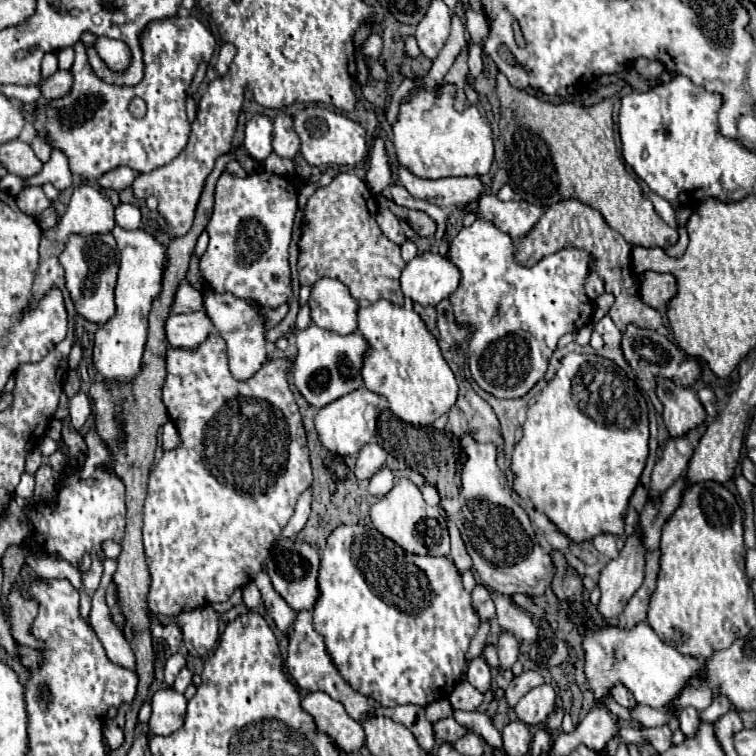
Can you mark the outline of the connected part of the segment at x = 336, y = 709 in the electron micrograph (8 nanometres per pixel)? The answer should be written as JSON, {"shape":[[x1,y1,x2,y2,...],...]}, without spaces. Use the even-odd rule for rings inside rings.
{"shape":[[308,693,302,699,302,709,314,719,320,733,328,735,342,753,358,753,364,745,364,729,326,693]]}

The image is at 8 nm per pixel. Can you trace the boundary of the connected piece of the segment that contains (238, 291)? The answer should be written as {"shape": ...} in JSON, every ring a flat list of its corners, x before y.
{"shape":[[224,171,216,185,216,205,214,213,206,225,210,243,206,253,200,257,200,275,216,293,232,293,236,297,248,297,262,307,278,307,292,295,290,285,290,265,288,247,292,239,292,225,298,211,298,191,296,185,280,175,266,175,266,171,256,171,246,177,236,177]]}

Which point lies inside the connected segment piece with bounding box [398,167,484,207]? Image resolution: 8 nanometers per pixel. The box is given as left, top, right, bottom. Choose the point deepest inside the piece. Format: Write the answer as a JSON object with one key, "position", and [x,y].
{"position":[459,191]}

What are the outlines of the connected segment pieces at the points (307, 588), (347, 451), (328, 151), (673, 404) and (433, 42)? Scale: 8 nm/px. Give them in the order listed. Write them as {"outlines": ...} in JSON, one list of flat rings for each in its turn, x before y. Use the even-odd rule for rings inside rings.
{"outlines":[[[280,539,272,545,270,555,266,559,266,567,272,579,274,589,282,595,282,599,294,609,314,609,320,591,318,591,318,569,320,569,320,555,316,549,312,549,308,543,298,539],[280,553,280,555,278,555]],[[366,387,356,389,352,393,348,393,346,397,340,397,338,401,332,401,330,405,322,407,316,413,316,431,318,431,318,439,320,443,338,455,356,455,366,443,370,443,370,439,376,433,376,421,378,415,386,409,386,399,378,393,368,391]],[[308,107,294,117,294,129,302,141,300,151,310,165,358,165,366,157,366,129,342,113,326,107]],[[658,381,656,393,664,403,662,417,672,439,688,435,706,421,706,411,702,409,698,395,688,387,678,387,672,381]],[[432,1,426,17,418,23,416,39,422,55,436,59,450,35,450,9,442,1]]]}

